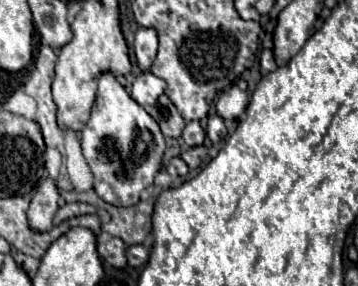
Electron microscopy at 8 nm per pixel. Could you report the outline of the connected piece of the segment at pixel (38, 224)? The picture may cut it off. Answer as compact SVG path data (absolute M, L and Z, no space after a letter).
M52 179L40 183L36 195L30 201L28 209L28 225L36 233L44 233L52 229L52 217L58 211L58 189Z

